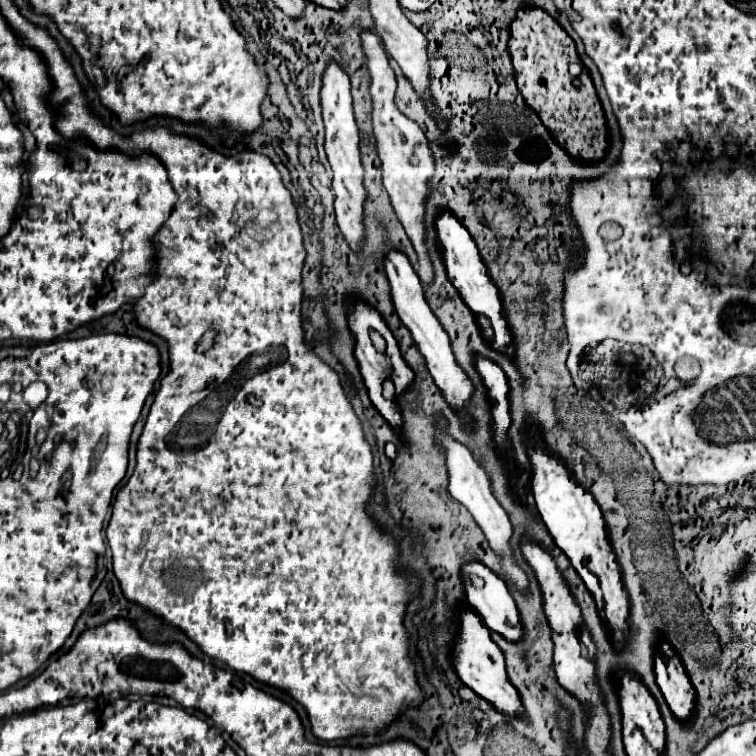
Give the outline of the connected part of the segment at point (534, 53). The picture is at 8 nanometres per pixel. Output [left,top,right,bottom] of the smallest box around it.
[508,6,608,160]

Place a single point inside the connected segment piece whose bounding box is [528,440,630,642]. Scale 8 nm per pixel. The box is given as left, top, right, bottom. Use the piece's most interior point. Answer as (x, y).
(572, 517)

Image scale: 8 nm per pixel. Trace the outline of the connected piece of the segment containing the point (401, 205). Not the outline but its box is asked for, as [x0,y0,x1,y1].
[360,30,434,282]

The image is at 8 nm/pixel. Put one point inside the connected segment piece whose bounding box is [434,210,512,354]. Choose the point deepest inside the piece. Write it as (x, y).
(465, 268)

